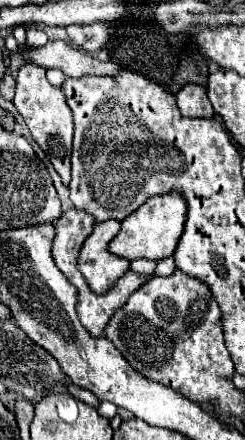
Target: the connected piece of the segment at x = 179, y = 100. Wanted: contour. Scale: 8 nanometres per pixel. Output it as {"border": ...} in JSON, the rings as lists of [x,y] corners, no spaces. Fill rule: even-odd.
{"border":[[[186,84],[176,94],[176,104],[186,118],[212,118],[214,110],[206,96],[206,88],[198,84]]]}

